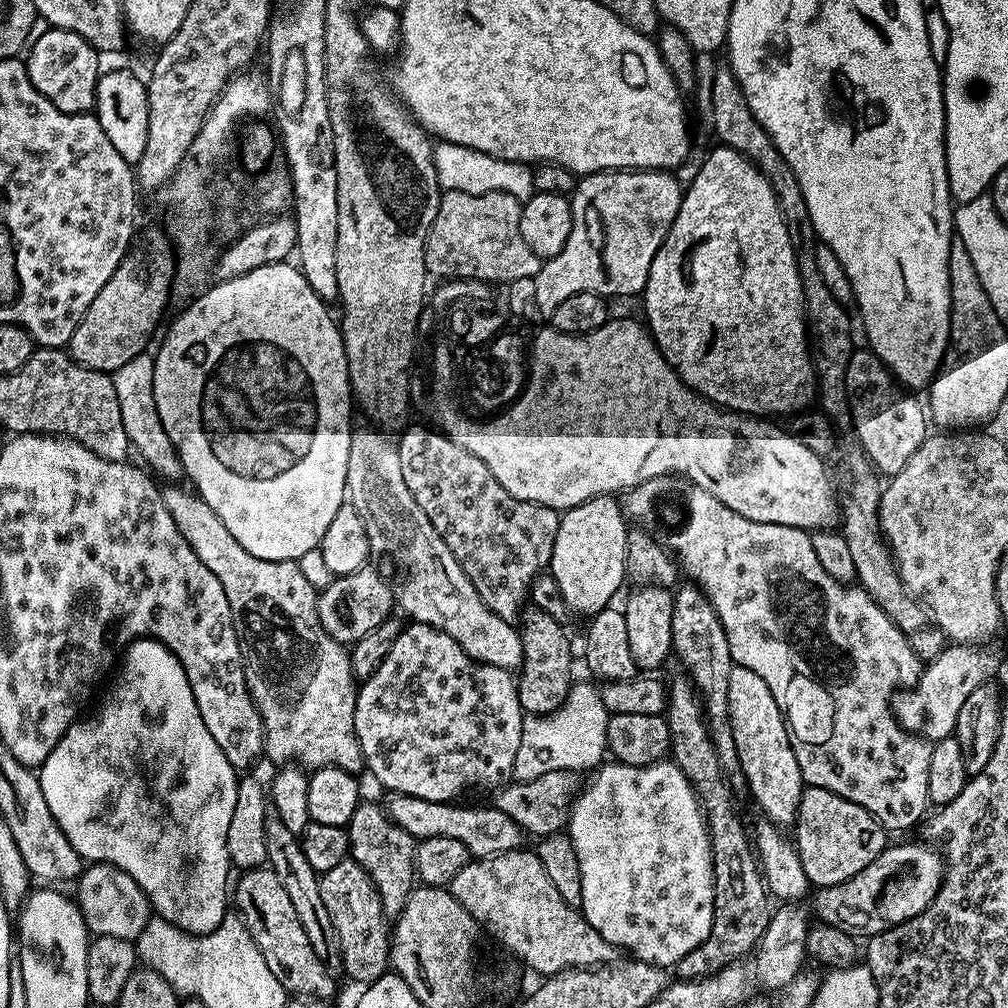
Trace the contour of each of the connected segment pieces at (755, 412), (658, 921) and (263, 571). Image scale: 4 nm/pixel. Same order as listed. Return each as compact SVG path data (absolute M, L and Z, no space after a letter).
M716 146L709 156L703 157L702 170L698 170L698 178L694 178L692 185L683 193L678 214L658 254L654 254L654 262L650 262L650 274L646 278L646 286L642 293L643 300L645 316L643 319L652 339L656 341L657 348L668 365L680 376L680 381L705 400L710 400L729 412L747 414L753 418L773 418L772 416L788 418L805 411L811 405L808 403L813 403L816 394L816 374L814 360L810 355L810 328L806 323L804 291L790 234L786 230L786 222L780 213L770 182L755 164L750 163L742 154L738 154L738 150Z
M619 762L611 763L605 763L595 773L597 776L593 778L592 785L589 788L587 785L571 804L571 816L568 819L566 831L572 840L574 854L578 854L578 866L582 874L582 898L579 907L588 925L598 930L598 934L602 934L606 943L631 954L637 960L656 965L675 966L681 958L690 954L690 950L697 948L708 937L712 929L716 887L712 877L712 851L710 850L708 826L704 823L704 813L700 811L700 801L692 793L690 782L675 762L648 764L645 768Z
M180 486L163 489L164 505L166 510L170 510L170 518L174 518L174 526L178 526L178 534L186 538L190 550L194 550L202 566L206 566L206 570L222 582L222 590L226 590L246 686L264 723L263 755L269 756L276 766L293 763L305 770L341 768L353 774L359 773L365 762L354 730L358 681L352 674L349 649L329 636L321 624L317 588L303 577L297 561L254 558L254 554L238 546L234 534L222 526L222 518L210 510L201 496L176 487Z

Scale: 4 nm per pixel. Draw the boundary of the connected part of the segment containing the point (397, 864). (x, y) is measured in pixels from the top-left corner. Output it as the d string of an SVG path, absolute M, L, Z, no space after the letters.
M368 802L358 805L346 827L351 859L361 864L374 882L385 917L399 916L413 888L418 884L415 862L417 837L411 836L395 824L381 805L379 808L378 805Z

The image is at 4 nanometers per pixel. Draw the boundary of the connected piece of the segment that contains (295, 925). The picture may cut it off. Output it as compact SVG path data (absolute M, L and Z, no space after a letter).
M271 868L247 869L238 886L234 888L234 902L255 944L262 950L263 958L274 978L281 982L289 995L315 996L316 999L333 999L336 982L328 972L327 963L319 958L317 951L310 945L310 938L302 928L298 914L295 913L290 897L282 882Z

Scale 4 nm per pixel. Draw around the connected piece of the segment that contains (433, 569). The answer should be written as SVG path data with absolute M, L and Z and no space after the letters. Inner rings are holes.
M372 430L376 432L360 432L353 431L352 441L350 442L350 458L346 466L346 500L347 503L354 506L354 510L358 510L358 518L362 518L362 526L366 530L366 538L368 539L369 549L373 553L385 552L388 556L393 556L402 567L405 568L404 581L400 584L400 592L398 588L398 608L418 624L429 624L431 628L442 630L446 634L450 634L450 638L454 638L458 642L458 646L462 646L462 650L466 650L466 654L471 660L477 660L480 664L489 664L490 666L498 666L509 670L516 670L521 667L523 662L523 642L521 633L509 621L498 618L498 614L491 612L482 602L482 598L478 594L478 590L474 590L474 586L470 582L470 578L462 570L462 566L454 558L454 554L450 554L450 546L446 546L444 539L438 534L438 530L434 530L434 526L430 522L430 518L426 518L426 514L422 514L422 506L418 506L418 502L414 502L414 494L410 494L410 490L406 490L406 482L402 482L402 466L398 463L398 450L391 435L385 434L380 430Z

